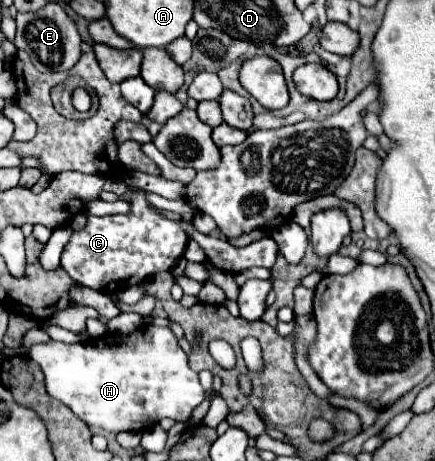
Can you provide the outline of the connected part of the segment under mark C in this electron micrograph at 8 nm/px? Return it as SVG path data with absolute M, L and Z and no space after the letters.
M131 188L131 198L127 202L131 204L127 214L87 216L87 224L71 234L61 254L61 266L77 284L93 290L107 290L111 284L131 280L131 286L135 286L147 276L171 270L175 262L183 258L187 234L179 222L159 214L145 198L145 190Z

